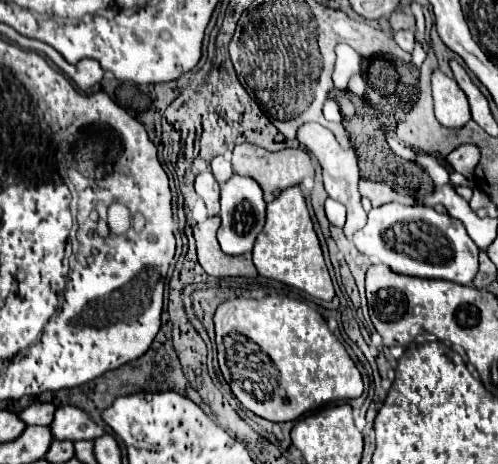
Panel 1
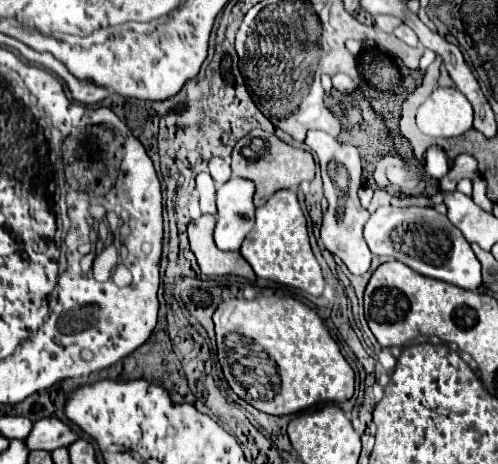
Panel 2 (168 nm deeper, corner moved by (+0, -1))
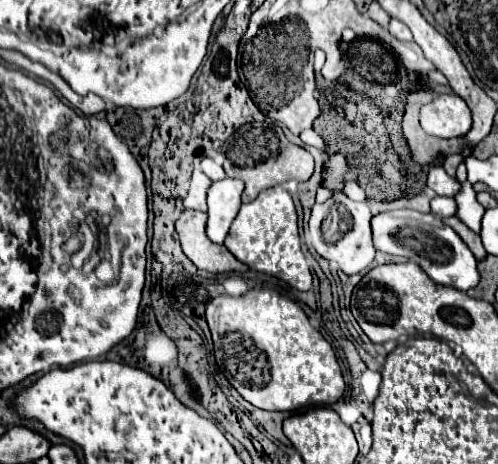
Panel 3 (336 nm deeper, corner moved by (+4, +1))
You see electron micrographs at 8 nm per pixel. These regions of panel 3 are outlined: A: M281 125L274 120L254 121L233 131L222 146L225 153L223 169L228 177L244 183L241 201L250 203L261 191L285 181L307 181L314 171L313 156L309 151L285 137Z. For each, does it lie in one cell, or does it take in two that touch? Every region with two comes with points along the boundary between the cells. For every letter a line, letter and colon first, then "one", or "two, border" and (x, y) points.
A: one

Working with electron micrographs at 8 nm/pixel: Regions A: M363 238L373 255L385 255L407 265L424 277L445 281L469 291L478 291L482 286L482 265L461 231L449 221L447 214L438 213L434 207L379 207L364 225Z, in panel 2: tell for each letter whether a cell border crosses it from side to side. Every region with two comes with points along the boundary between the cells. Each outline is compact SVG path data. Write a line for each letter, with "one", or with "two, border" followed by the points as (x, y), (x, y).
A: one

